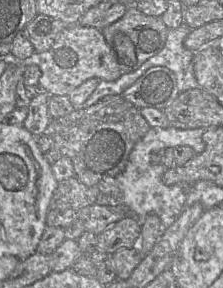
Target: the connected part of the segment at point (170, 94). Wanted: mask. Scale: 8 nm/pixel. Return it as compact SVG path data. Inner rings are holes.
M155 66L148 69L122 95L138 109L154 107L163 110L179 93L174 74L166 67Z

